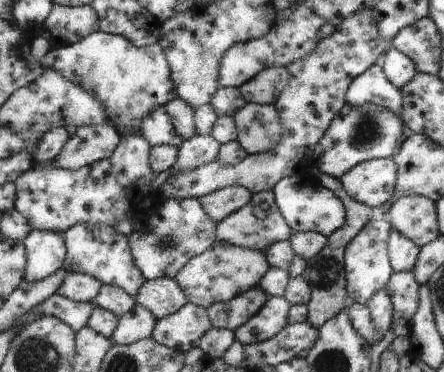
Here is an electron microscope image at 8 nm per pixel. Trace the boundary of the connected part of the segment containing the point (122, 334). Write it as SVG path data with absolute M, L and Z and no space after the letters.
M138 304L134 310L120 318L118 329L111 339L113 345L132 345L153 337L158 318L148 308Z

